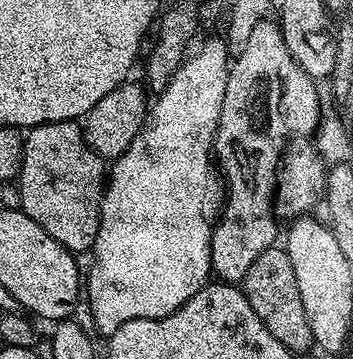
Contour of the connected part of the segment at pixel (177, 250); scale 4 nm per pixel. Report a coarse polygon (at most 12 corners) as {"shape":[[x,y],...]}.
{"shape":[[230,50],[185,56],[111,162],[97,334],[213,276]]}

